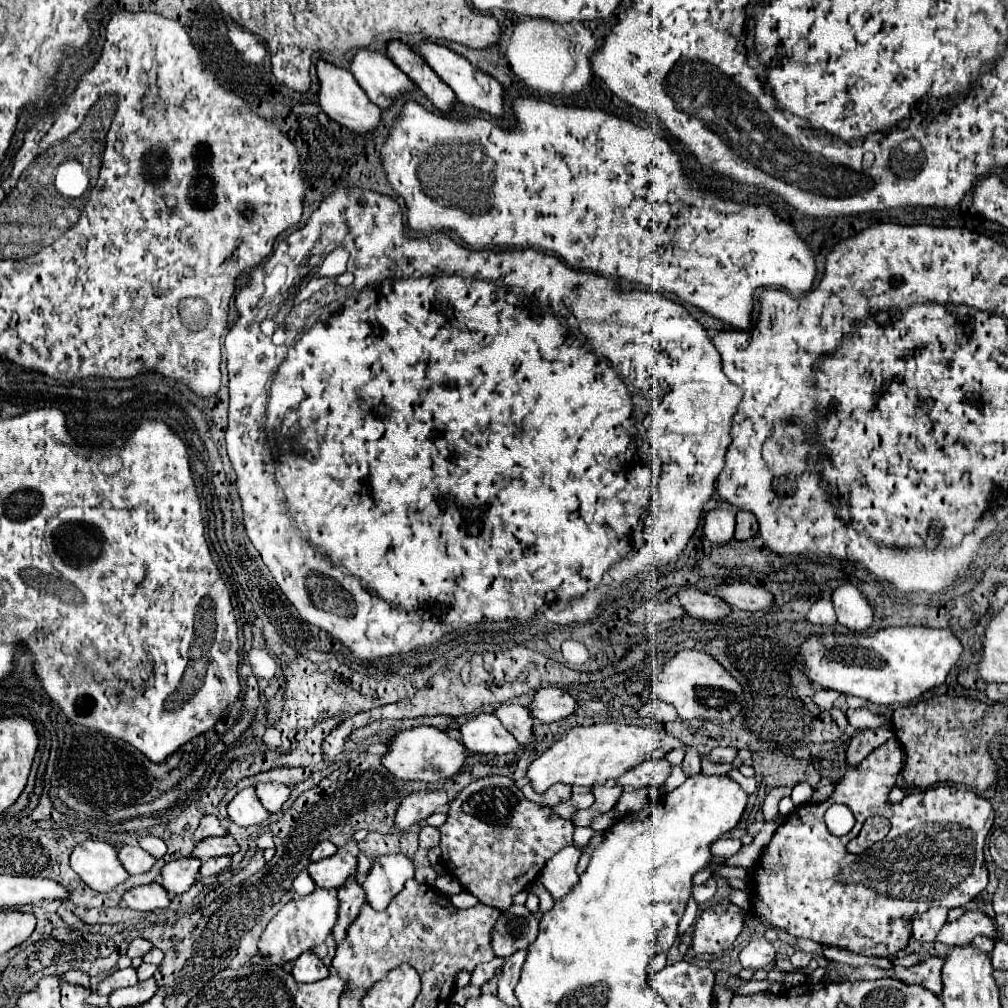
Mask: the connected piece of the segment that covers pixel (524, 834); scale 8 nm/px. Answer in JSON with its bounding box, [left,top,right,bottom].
[439,776,575,910]

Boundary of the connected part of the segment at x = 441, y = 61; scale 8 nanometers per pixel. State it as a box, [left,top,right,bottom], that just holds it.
[417,40,503,116]

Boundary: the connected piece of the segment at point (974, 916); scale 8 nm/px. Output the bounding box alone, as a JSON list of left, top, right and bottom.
[935,910,997,946]

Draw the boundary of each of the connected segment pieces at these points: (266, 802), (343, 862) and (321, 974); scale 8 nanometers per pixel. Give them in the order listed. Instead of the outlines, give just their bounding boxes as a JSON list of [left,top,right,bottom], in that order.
[[255,782,289,812],[307,850,357,890],[293,952,329,984]]

